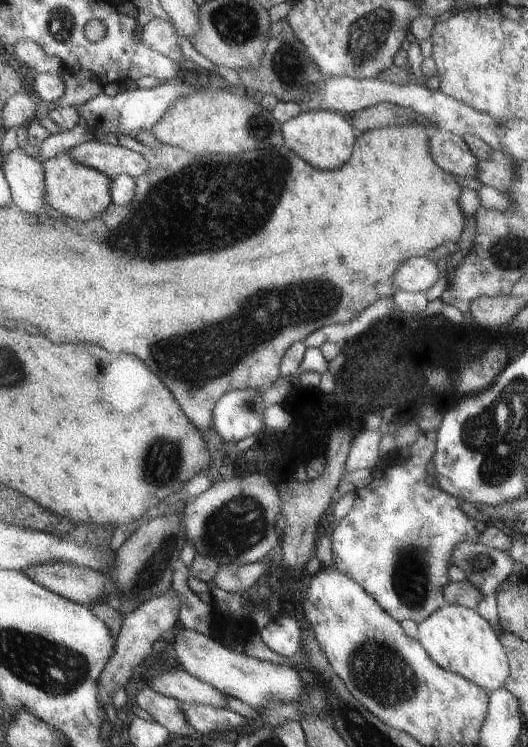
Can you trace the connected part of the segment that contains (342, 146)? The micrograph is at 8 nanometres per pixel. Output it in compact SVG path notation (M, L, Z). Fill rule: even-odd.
M307 110L301 116L289 120L283 126L283 134L285 134L285 144L287 148L299 152L299 156L307 158L307 162L311 162L317 168L323 170L333 170L343 166L351 154L355 154L355 144L359 138L359 132L355 130L355 126L351 122L345 120L345 114L341 112L331 112L331 110Z

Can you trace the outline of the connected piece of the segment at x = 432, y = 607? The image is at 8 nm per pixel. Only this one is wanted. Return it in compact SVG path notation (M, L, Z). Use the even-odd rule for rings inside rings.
M427 432L415 444L401 448L399 454L389 460L383 458L381 464L371 470L371 476L375 478L373 484L357 496L353 510L333 528L335 566L361 582L363 588L367 588L367 592L375 596L375 600L399 622L415 620L421 624L447 604L445 586L451 582L449 568L453 566L455 548L463 542L479 542L481 534L489 528L487 522L465 514L461 508L463 502L457 496L445 492L435 482L429 484L427 478L433 478L435 474L433 458L437 454L437 446L439 434Z

